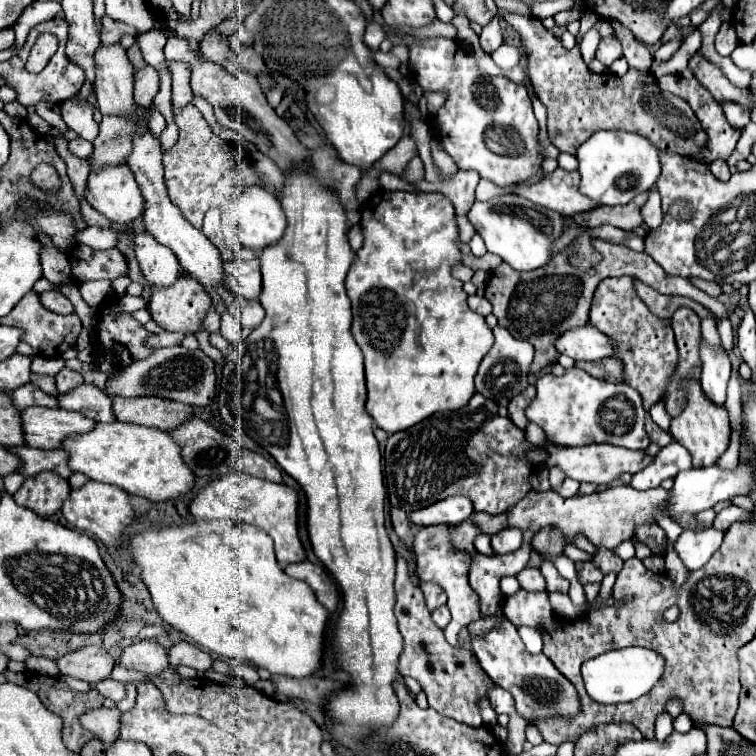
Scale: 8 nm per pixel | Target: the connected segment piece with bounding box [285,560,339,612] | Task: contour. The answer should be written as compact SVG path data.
M309 560L305 562L299 562L299 564L289 564L285 568L285 572L291 576L291 578L297 578L297 580L303 580L307 582L313 592L317 594L317 600L329 610L329 612L335 612L337 604L339 604L339 590L335 586L335 582L331 580L329 572L319 566L319 564L313 564Z

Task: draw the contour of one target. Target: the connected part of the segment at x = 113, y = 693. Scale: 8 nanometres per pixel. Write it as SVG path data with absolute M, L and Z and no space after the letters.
M107 678L107 680L99 682L99 684L95 684L95 688L97 688L105 698L113 698L115 702L119 702L119 700L125 698L125 686L123 686L121 682L111 680L111 678Z

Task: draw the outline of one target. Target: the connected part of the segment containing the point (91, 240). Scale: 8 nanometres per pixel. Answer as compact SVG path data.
M89 226L83 232L75 234L75 242L77 244L87 244L95 250L109 250L117 246L117 230L113 228L97 228L97 226Z

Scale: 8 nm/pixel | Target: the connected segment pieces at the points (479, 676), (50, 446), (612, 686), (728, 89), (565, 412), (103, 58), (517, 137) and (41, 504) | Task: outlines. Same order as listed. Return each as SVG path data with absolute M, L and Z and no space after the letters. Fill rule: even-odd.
M397 556L397 578L395 578L395 616L399 632L403 636L403 652L399 656L397 670L401 676L411 676L419 680L423 692L427 694L429 706L441 716L453 718L467 726L481 726L479 700L487 698L489 690L495 686L493 680L481 670L477 656L471 650L451 646L443 630L431 620L431 612L425 606L425 598L419 586L409 580L405 558Z
M33 406L23 410L21 416L27 444L41 450L59 450L69 436L89 432L97 424L79 412L69 412L63 408Z
M621 648L601 654L593 660L587 660L581 666L581 674L589 696L603 704L617 704L617 702L631 702L639 696L647 694L663 676L665 660L655 650L645 648Z
M699 54L689 60L689 68L693 70L695 78L715 96L717 102L735 102L747 110L755 108L753 94L749 88L739 88L729 82L729 78L721 72L719 66L707 62Z
M571 368L563 376L543 374L535 386L537 396L527 408L527 418L545 430L549 442L561 446L607 442L629 450L645 450L649 446L649 438L643 428L645 412L641 396L631 386L593 378L579 368Z
M121 44L99 46L95 52L95 94L103 116L129 116L137 124L143 118L133 102L133 66Z
M429 38L409 44L411 62L415 64L415 80L425 92L447 92L447 102L441 106L433 120L433 134L445 148L445 152L455 160L461 170L475 170L481 178L505 188L517 182L531 180L541 168L543 156L537 142L537 118L527 94L527 88L503 80L503 76L483 78L477 76L477 62L469 52L459 52L457 40L449 38Z
M41 472L35 478L27 478L13 498L19 506L33 510L41 518L51 518L61 510L69 492L67 480L53 472Z

